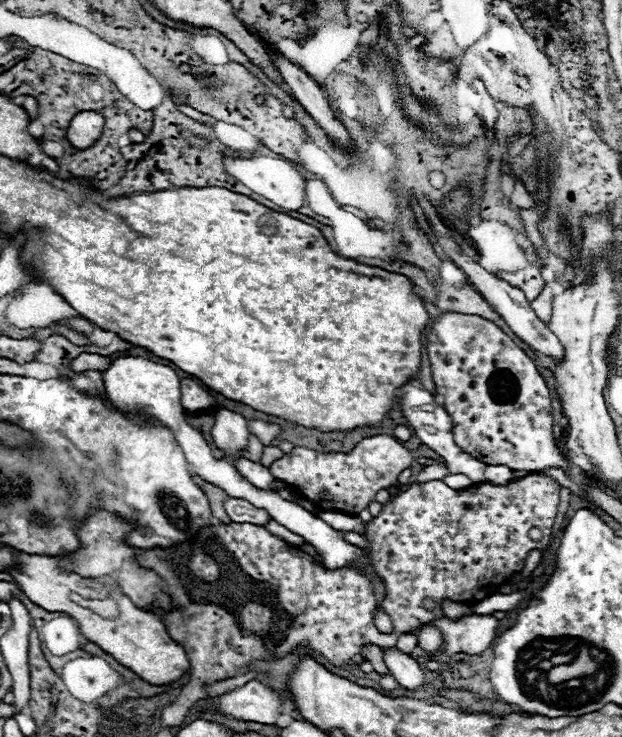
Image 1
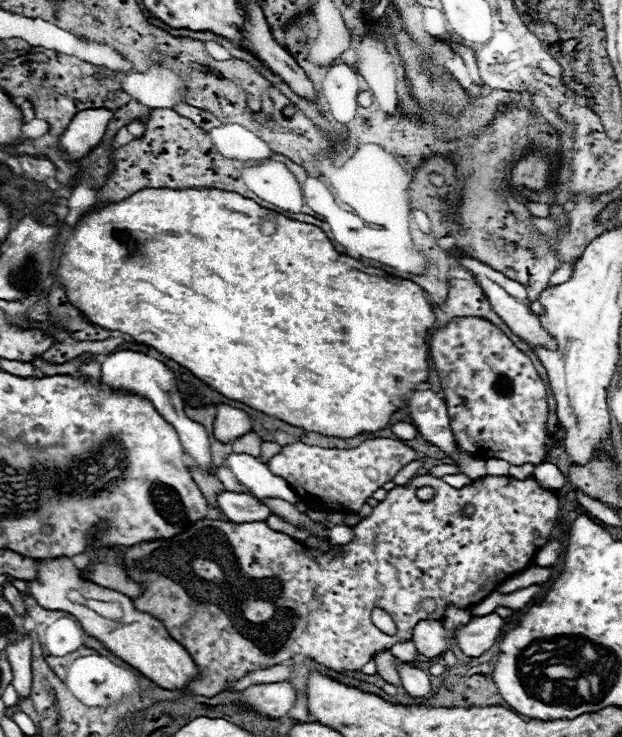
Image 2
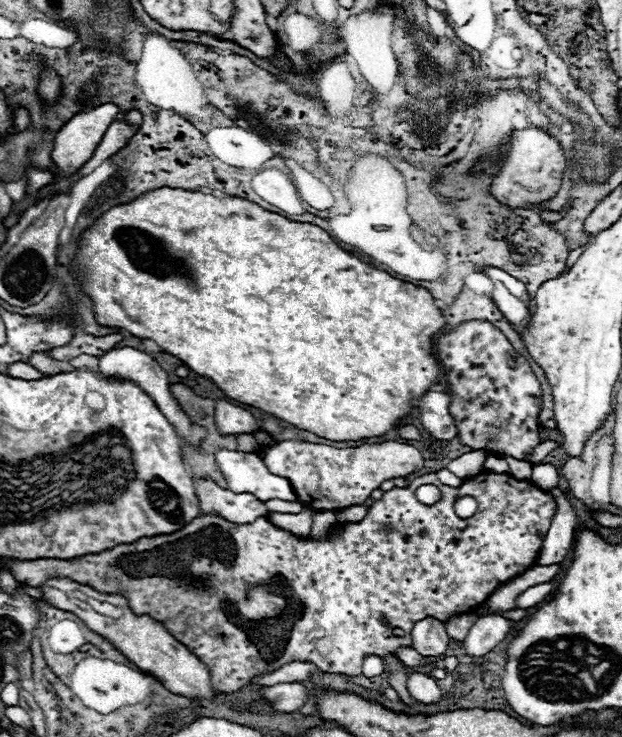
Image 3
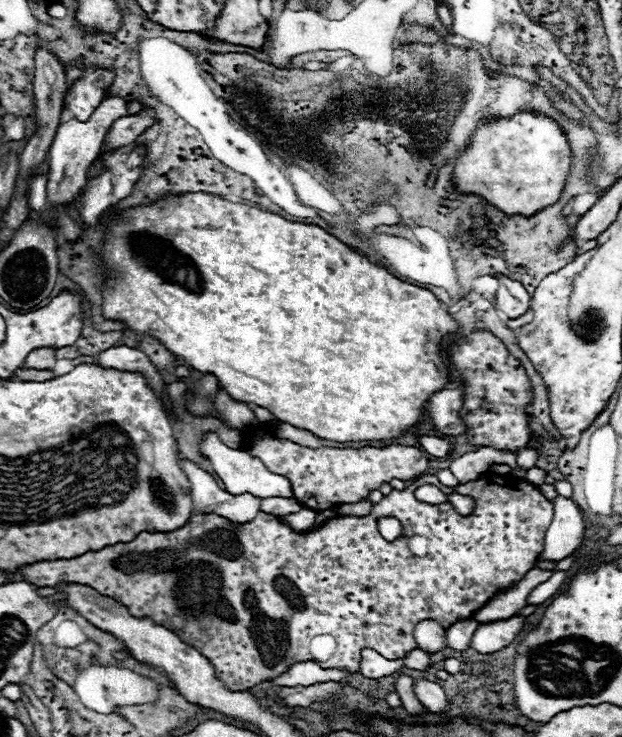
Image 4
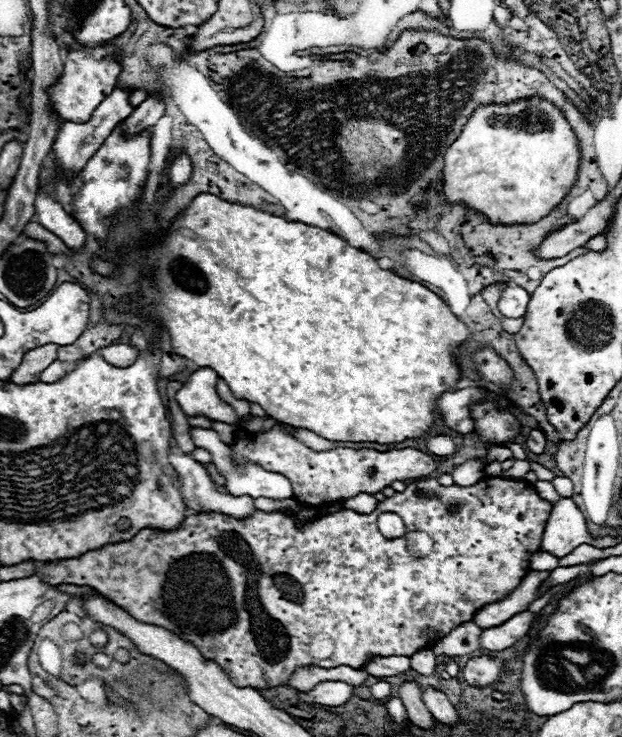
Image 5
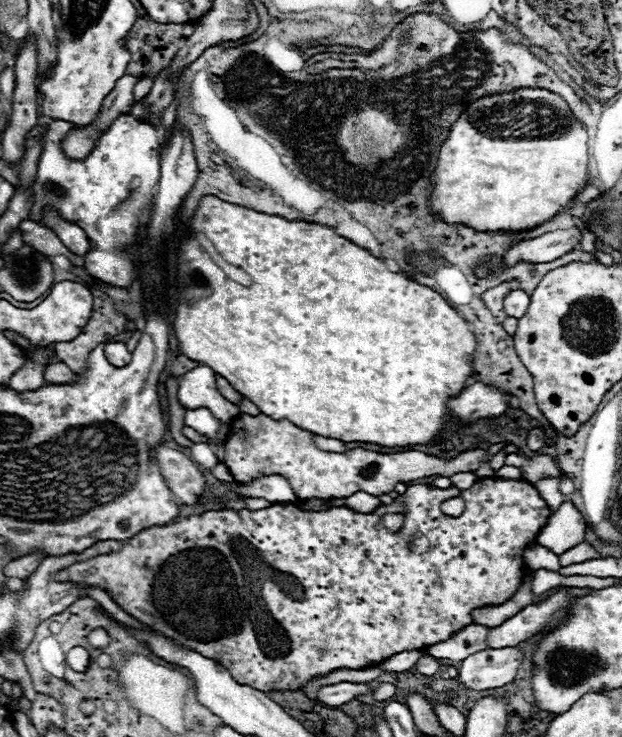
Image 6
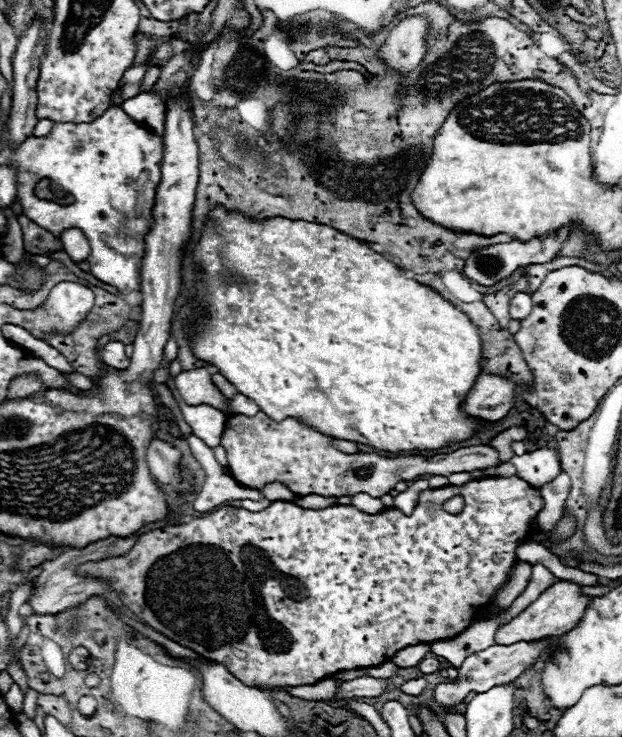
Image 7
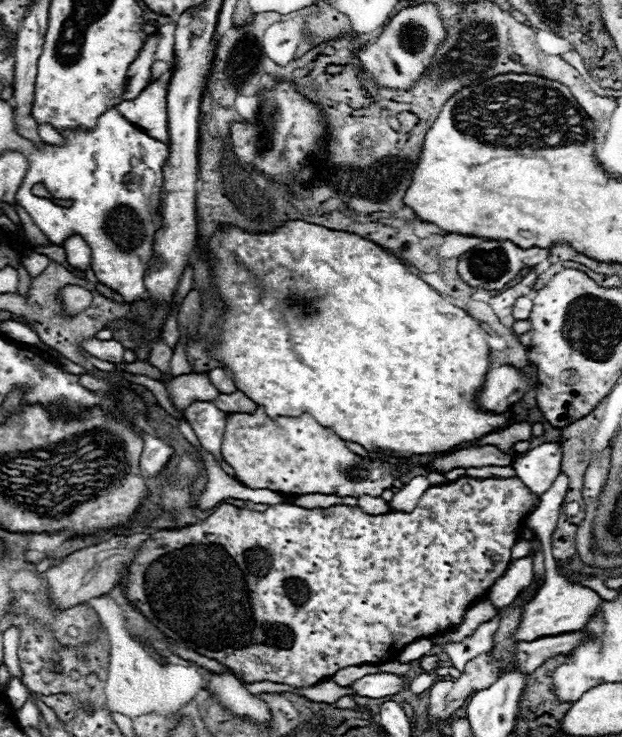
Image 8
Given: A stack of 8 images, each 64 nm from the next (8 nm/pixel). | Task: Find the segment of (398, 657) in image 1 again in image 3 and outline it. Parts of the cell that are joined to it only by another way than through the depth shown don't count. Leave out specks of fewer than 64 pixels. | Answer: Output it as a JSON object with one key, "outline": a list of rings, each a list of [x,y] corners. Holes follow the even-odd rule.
{"outline":[[[412,672],[406,676],[408,676],[406,688],[412,698],[416,698],[418,702],[424,702],[424,704],[436,704],[440,700],[442,694],[440,694],[440,688],[436,686],[434,678],[430,678],[422,672]]]}

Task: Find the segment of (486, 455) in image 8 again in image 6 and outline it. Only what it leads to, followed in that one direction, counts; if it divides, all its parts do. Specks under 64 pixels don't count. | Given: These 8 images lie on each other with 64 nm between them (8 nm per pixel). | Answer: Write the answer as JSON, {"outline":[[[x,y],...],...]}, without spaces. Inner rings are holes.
{"outline":[[[240,414],[236,422],[230,424],[226,448],[226,466],[236,476],[236,480],[256,478],[256,474],[284,474],[288,478],[294,494],[300,500],[328,500],[328,498],[348,498],[356,492],[368,492],[372,496],[388,494],[394,490],[396,482],[410,482],[418,478],[428,478],[434,474],[456,474],[466,470],[476,470],[486,452],[470,450],[458,454],[456,458],[436,458],[418,450],[380,454],[372,450],[354,448],[348,452],[324,452],[312,442],[312,434],[294,426],[288,420],[272,420],[266,414],[248,416]]]}

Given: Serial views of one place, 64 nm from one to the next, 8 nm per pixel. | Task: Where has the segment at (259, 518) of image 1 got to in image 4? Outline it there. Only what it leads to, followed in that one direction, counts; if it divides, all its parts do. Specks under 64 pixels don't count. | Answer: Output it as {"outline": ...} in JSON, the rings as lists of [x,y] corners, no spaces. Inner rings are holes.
{"outline":[[[180,460],[182,470],[188,474],[190,486],[192,486],[192,504],[196,514],[218,514],[232,522],[244,524],[254,520],[254,516],[260,512],[260,500],[252,494],[230,494],[222,490],[216,480],[192,464],[190,460]]]}

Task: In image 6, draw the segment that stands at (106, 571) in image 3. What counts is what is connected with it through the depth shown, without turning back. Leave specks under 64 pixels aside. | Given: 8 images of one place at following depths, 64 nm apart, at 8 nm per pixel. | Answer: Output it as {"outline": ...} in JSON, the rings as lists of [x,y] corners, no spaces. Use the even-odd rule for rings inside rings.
{"outline":[[[482,478],[478,480],[472,488],[460,490],[456,486],[450,488],[436,488],[428,484],[414,484],[408,486],[404,494],[392,500],[392,504],[380,504],[372,514],[360,514],[354,512],[346,506],[340,508],[330,508],[322,512],[310,512],[310,510],[300,510],[294,504],[272,504],[266,510],[208,510],[200,516],[190,516],[180,520],[178,524],[170,526],[152,526],[146,530],[140,530],[136,536],[126,540],[118,552],[108,552],[100,554],[82,562],[70,564],[66,570],[60,570],[54,574],[54,580],[60,582],[78,582],[78,584],[88,584],[88,586],[98,586],[104,592],[112,596],[112,600],[130,616],[140,620],[142,624],[160,630],[168,638],[174,638],[176,642],[200,652],[202,656],[216,660],[222,664],[236,682],[252,686],[262,692],[270,690],[298,690],[304,682],[318,674],[328,674],[336,668],[352,668],[360,670],[366,666],[372,666],[372,662],[382,662],[398,652],[408,652],[408,650],[422,650],[424,646],[432,646],[436,642],[446,640],[452,632],[472,624],[472,610],[482,608],[482,606],[492,606],[492,604],[502,604],[506,602],[516,588],[522,582],[524,574],[524,548],[536,544],[536,538],[540,530],[546,526],[546,520],[550,516],[548,504],[540,498],[538,490],[526,482],[526,480],[502,480],[502,478]],[[450,498],[464,498],[464,512],[454,518],[446,516],[440,506],[442,502]],[[384,514],[402,514],[404,516],[404,528],[398,534],[388,532],[382,524],[380,518]],[[414,532],[422,532],[430,540],[430,550],[426,554],[414,554],[408,548],[408,536]]]}

